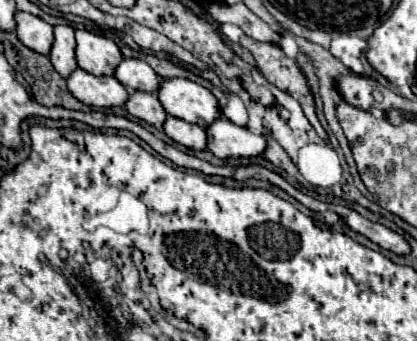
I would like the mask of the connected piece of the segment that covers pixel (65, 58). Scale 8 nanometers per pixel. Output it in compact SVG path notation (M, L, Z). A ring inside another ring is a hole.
M54 26L54 44L50 50L50 62L60 72L60 76L68 78L68 72L76 68L76 40L74 40L74 30L70 26Z

